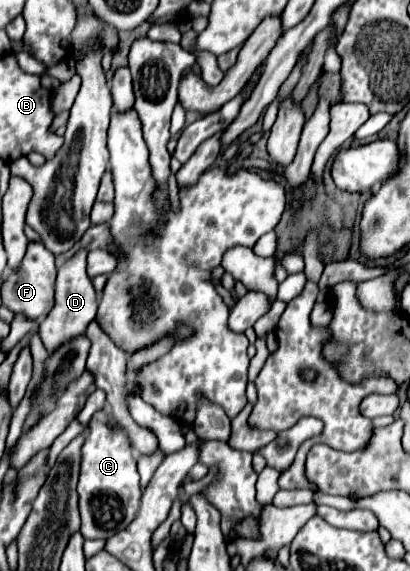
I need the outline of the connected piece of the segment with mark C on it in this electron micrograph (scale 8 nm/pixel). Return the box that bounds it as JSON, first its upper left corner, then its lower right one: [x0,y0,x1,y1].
[79,410,139,538]

